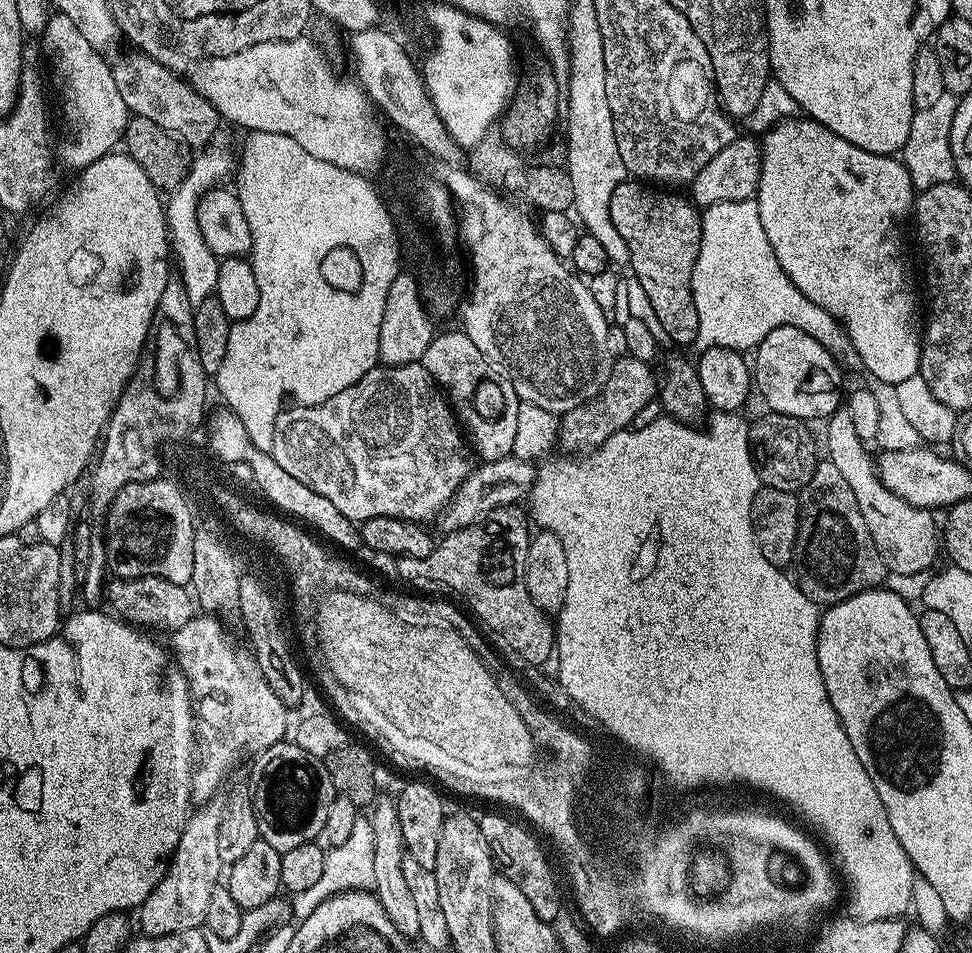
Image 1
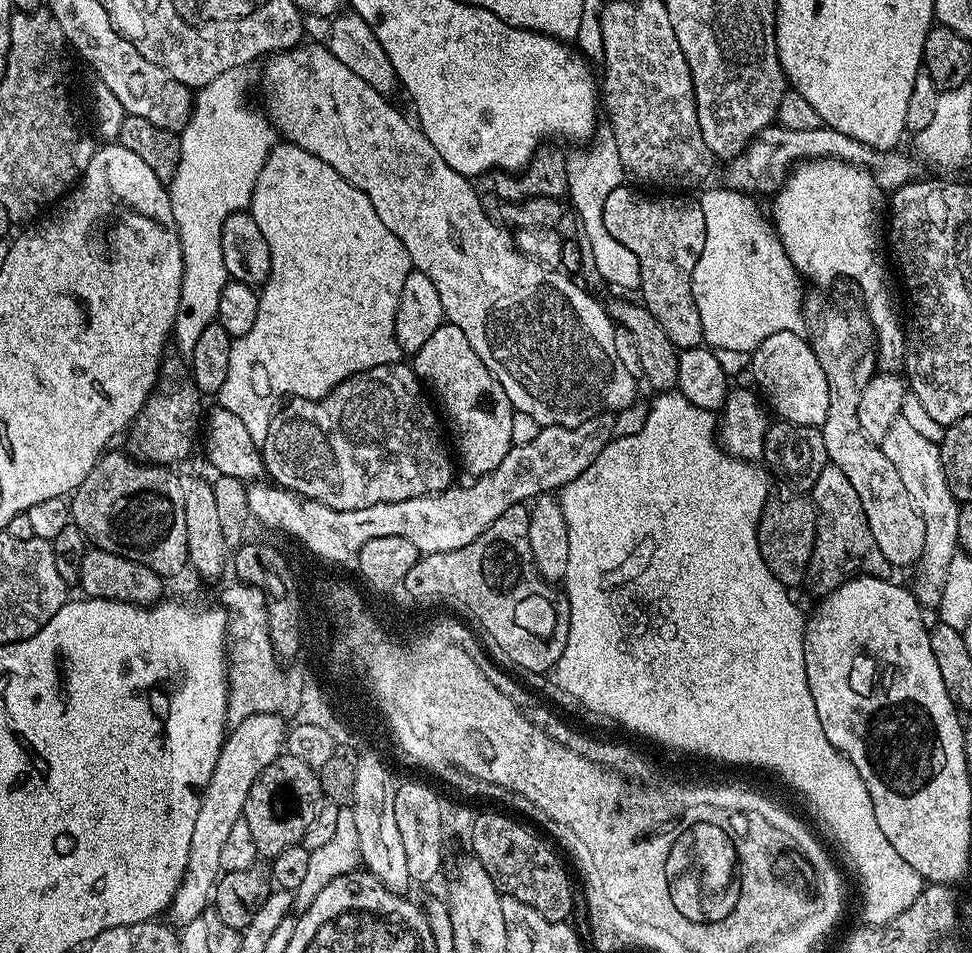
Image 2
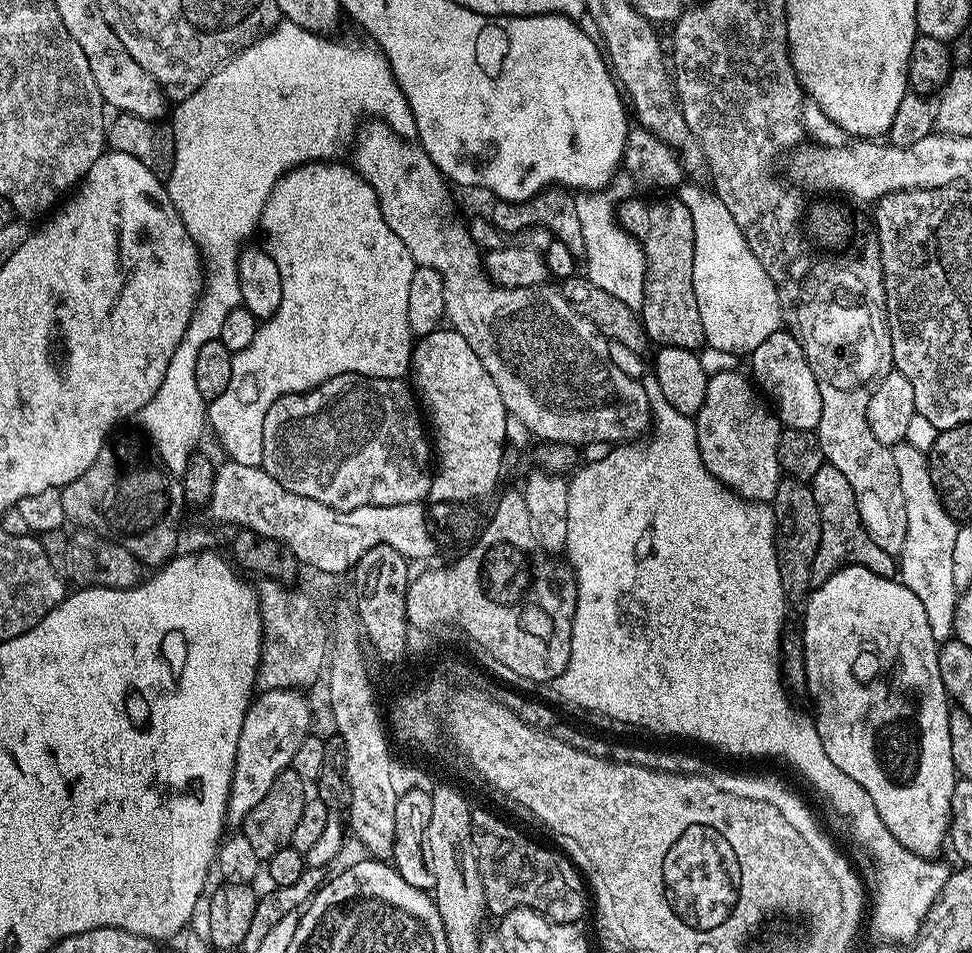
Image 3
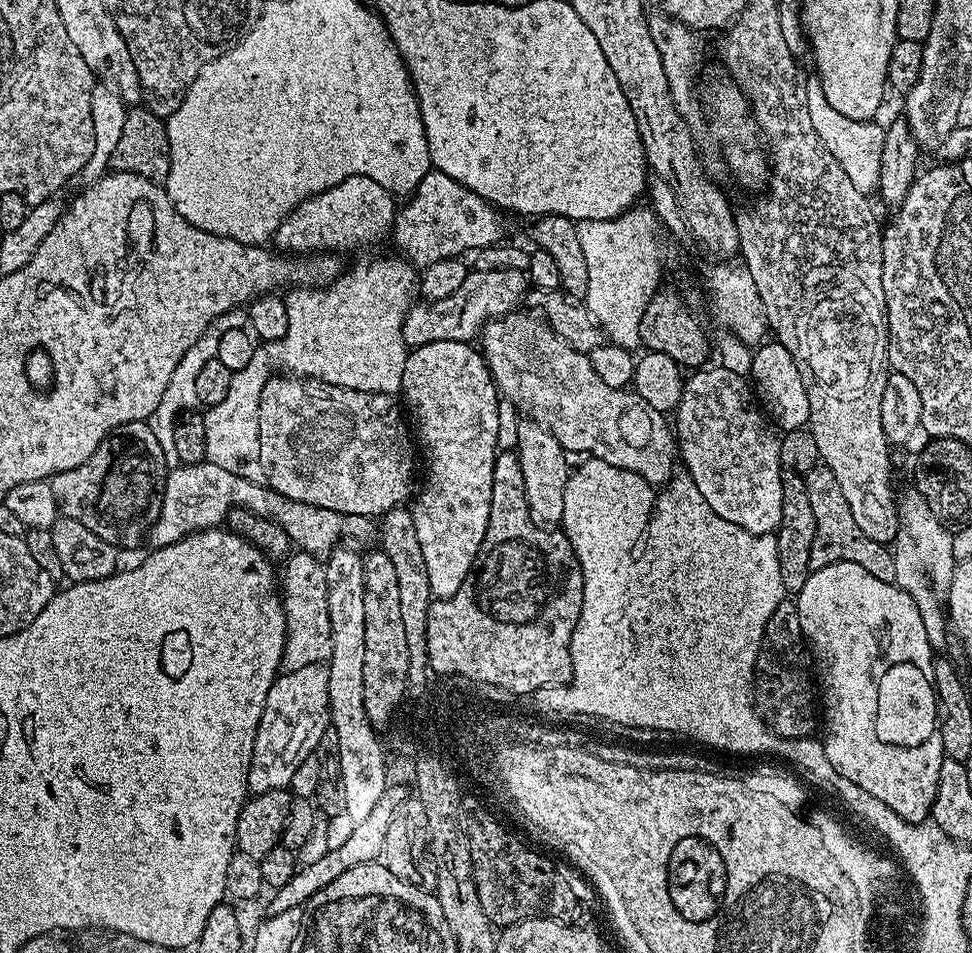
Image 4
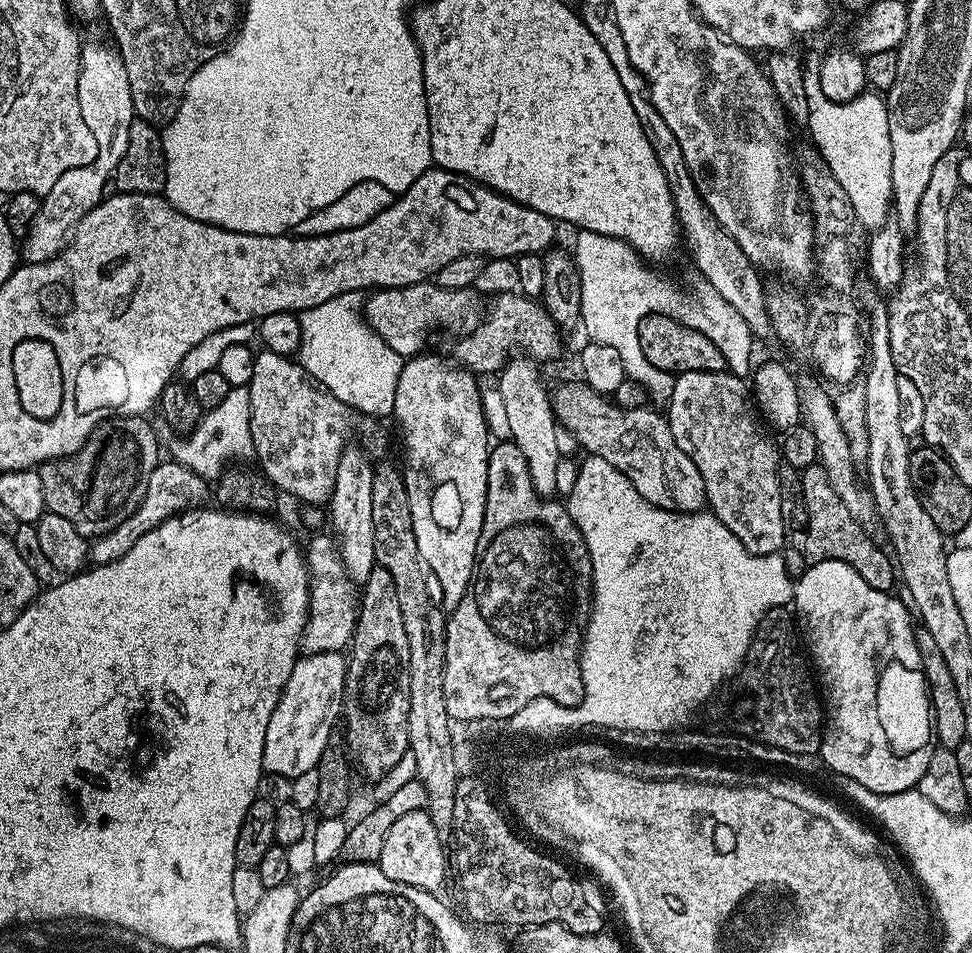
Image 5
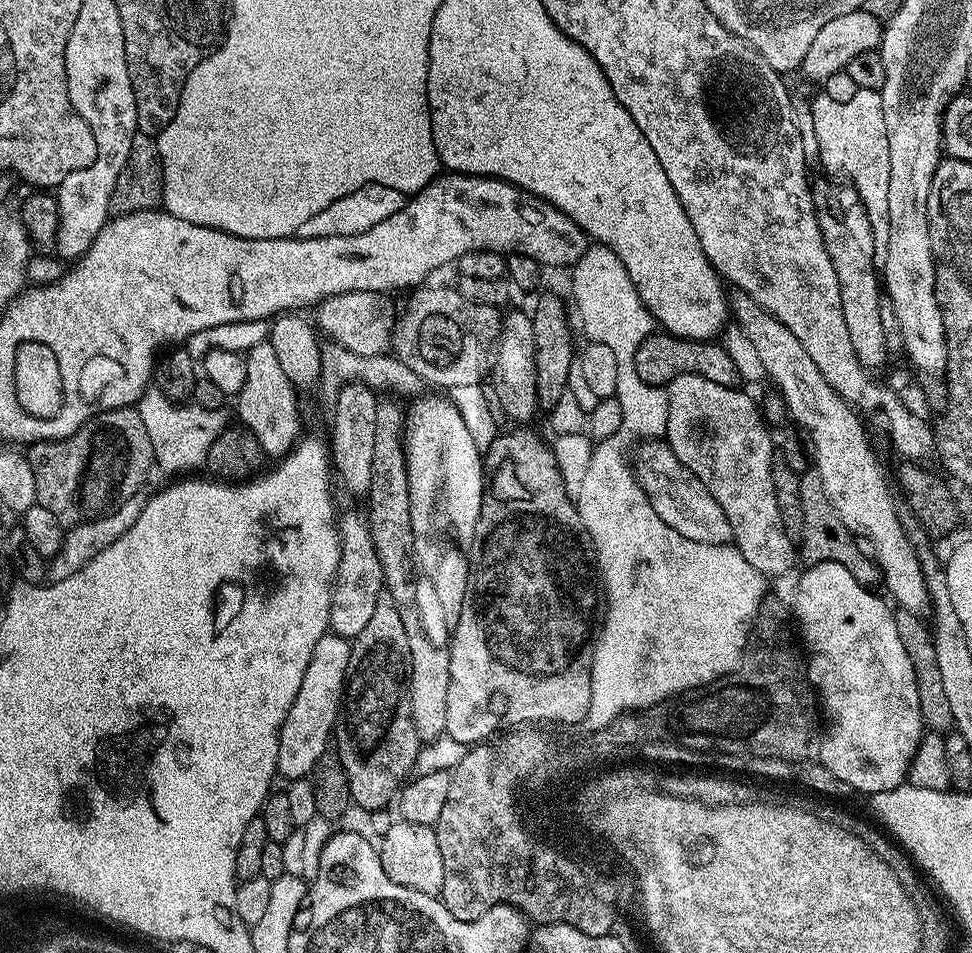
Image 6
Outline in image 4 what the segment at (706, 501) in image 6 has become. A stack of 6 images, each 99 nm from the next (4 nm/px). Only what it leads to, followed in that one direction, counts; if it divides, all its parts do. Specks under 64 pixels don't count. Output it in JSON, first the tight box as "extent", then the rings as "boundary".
{"extent":[478,310,678,486],"boundary":[[[513,310],[507,312],[502,318],[488,321],[484,325],[478,336],[478,344],[482,349],[482,355],[485,362],[488,363],[488,369],[492,375],[492,381],[496,383],[496,390],[500,393],[505,401],[508,400],[516,408],[521,408],[523,415],[530,420],[536,420],[543,428],[550,430],[550,434],[554,434],[554,438],[558,438],[558,442],[564,447],[565,451],[586,451],[593,460],[601,460],[602,462],[610,462],[610,466],[618,466],[625,468],[631,472],[637,472],[641,481],[650,482],[653,486],[664,486],[673,479],[674,473],[678,468],[678,444],[674,439],[673,429],[666,421],[665,413],[659,412],[650,404],[644,401],[635,390],[628,388],[615,388],[614,386],[606,386],[606,382],[602,382],[602,378],[598,378],[598,374],[592,365],[592,357],[587,352],[577,352],[574,346],[570,346],[570,342],[566,342],[556,329],[544,319],[543,315],[537,314],[532,310]]]}

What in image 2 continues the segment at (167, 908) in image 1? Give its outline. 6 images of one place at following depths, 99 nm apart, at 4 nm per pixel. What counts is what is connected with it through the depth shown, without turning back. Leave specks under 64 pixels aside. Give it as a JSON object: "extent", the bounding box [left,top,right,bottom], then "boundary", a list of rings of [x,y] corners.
{"extent":[166,712,286,925],"boundary":[[[259,712],[235,725],[227,733],[224,745],[220,751],[220,757],[216,763],[216,773],[213,774],[208,787],[204,789],[204,795],[200,797],[198,818],[194,822],[194,838],[190,838],[188,865],[184,871],[184,882],[178,886],[176,899],[173,900],[166,913],[167,919],[173,925],[195,925],[192,923],[195,920],[197,923],[203,917],[204,911],[209,908],[210,901],[214,896],[216,882],[222,875],[220,870],[222,842],[226,842],[226,838],[230,838],[230,829],[234,827],[234,822],[238,822],[243,817],[246,798],[250,794],[254,782],[262,774],[262,770],[266,770],[266,766],[270,766],[270,762],[274,762],[274,758],[278,758],[285,751],[286,725],[284,726],[284,723],[286,723],[286,720],[283,715],[274,712]]]}

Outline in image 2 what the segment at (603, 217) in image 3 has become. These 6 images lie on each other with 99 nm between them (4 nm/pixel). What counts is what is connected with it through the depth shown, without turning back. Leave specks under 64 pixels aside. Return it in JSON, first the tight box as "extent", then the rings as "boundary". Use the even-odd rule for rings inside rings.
{"extent":[567,127,640,289],"boundary":[[[597,127],[594,139],[587,145],[585,152],[576,152],[567,157],[568,162],[568,191],[567,199],[572,199],[576,212],[580,215],[580,224],[584,227],[584,236],[588,239],[587,251],[590,253],[590,264],[596,267],[596,272],[608,284],[616,288],[639,289],[640,267],[638,258],[618,238],[606,230],[606,222],[602,222],[602,206],[618,185],[625,183],[626,173],[622,166],[622,158],[618,158],[618,146],[614,142],[611,127]],[[596,140],[596,141],[595,141]],[[593,143],[593,144],[592,144]],[[592,144],[592,145],[591,145]],[[592,251],[592,252],[591,252]]]}

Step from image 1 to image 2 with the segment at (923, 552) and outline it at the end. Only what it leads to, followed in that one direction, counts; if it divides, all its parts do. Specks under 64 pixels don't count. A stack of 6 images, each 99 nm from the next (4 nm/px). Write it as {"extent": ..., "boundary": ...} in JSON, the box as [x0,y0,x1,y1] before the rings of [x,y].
{"extent":[810,308,926,570],"boundary":[[[820,308],[816,312],[816,317],[811,317],[810,332],[812,328],[812,336],[810,335],[810,343],[814,354],[818,358],[818,362],[822,362],[822,370],[828,379],[830,386],[830,410],[826,410],[826,422],[822,426],[824,433],[824,441],[826,442],[826,450],[831,463],[838,466],[838,470],[842,470],[842,474],[846,474],[846,478],[850,478],[850,486],[854,486],[854,491],[858,493],[858,502],[862,502],[862,510],[866,514],[866,522],[870,526],[870,534],[874,534],[874,542],[878,542],[878,550],[882,550],[886,562],[890,562],[893,569],[900,570],[907,564],[915,565],[919,561],[922,550],[926,546],[926,526],[922,522],[922,514],[914,506],[914,502],[910,498],[910,494],[906,494],[906,485],[903,484],[902,478],[898,478],[898,470],[894,470],[894,462],[890,462],[890,458],[886,458],[886,454],[882,454],[882,450],[870,438],[866,438],[866,434],[862,434],[862,426],[858,426],[858,402],[862,399],[862,390],[866,390],[866,382],[870,382],[870,378],[875,376],[878,371],[878,361],[876,359],[876,331],[872,329],[872,323],[868,321],[867,315],[863,311],[860,312],[839,312],[836,308]]]}

